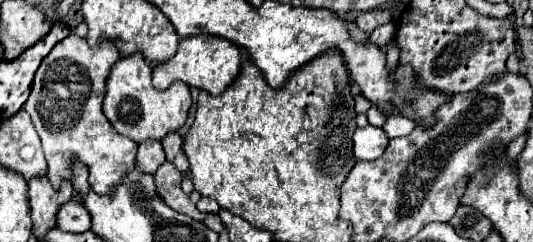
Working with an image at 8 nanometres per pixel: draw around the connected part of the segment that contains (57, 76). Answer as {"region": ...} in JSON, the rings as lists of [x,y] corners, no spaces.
{"region":[[[71,34],[57,42],[35,72],[31,94],[23,108],[29,112],[31,122],[43,142],[49,164],[49,180],[55,188],[59,186],[61,178],[69,180],[69,160],[73,156],[89,166],[89,184],[97,194],[109,194],[135,162],[137,144],[123,134],[117,134],[101,110],[105,78],[119,56],[121,54],[117,54],[117,46],[113,46],[113,42],[89,46],[85,38]]]}

